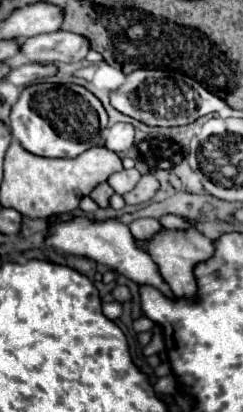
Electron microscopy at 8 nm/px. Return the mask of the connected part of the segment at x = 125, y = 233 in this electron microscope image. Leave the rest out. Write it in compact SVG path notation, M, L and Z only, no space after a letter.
M81 217L69 223L53 223L49 227L47 245L63 253L75 253L75 255L83 255L93 261L99 261L119 271L127 279L135 281L137 285L153 285L155 289L161 289L161 293L169 293L169 297L175 297L169 285L161 281L161 273L157 273L157 265L153 265L153 259L149 257L149 253L141 253L141 249L137 249L137 243L129 233L129 227L119 221L89 221Z

